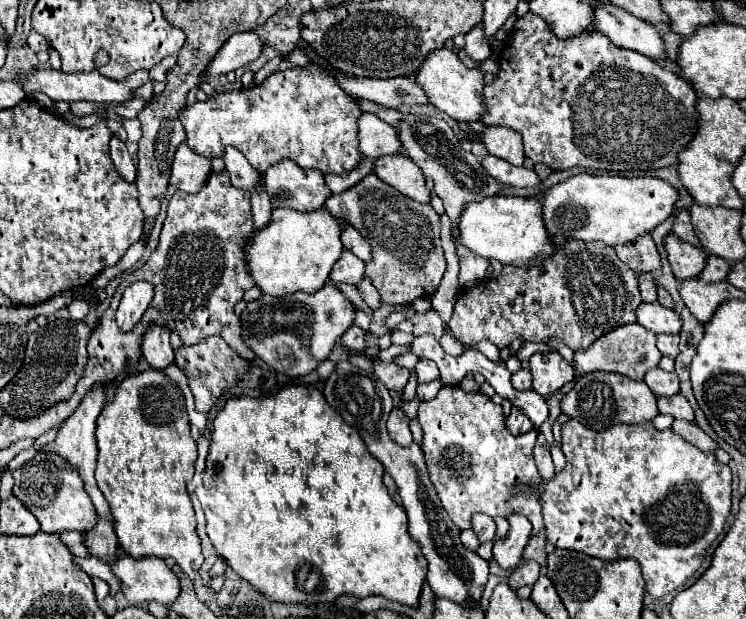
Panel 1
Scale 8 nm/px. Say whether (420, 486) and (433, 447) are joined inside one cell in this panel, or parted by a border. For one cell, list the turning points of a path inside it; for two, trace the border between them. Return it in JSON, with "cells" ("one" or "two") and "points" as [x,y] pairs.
{"cells":"two","points":[[421,446],[430,481],[436,488],[436,493],[440,498],[442,507],[444,507],[454,525],[461,532]]}

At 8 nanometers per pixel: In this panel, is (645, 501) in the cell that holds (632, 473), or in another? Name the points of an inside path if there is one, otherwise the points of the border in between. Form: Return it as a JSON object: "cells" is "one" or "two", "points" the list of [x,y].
{"cells":"one","points":[[641,485]]}

